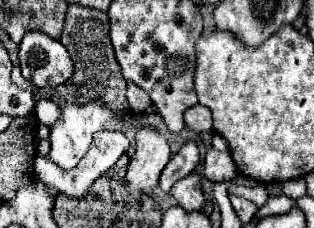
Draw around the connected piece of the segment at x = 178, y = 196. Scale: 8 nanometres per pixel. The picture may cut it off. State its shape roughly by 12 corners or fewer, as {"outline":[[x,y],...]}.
{"outline":[[192,173],[172,187],[172,197],[186,211],[206,203],[200,175]]}

